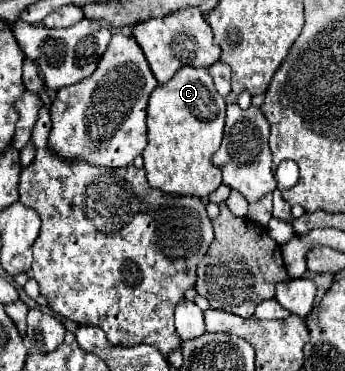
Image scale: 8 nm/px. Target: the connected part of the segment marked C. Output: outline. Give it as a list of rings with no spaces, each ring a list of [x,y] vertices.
[[[185,65],[175,73],[171,81],[157,85],[149,97],[149,107],[147,107],[149,143],[143,151],[145,173],[147,173],[149,185],[165,193],[189,195],[189,197],[199,197],[199,199],[211,195],[221,185],[221,169],[217,169],[211,163],[211,157],[221,145],[223,121],[225,121],[225,99],[217,93],[207,69],[195,69],[193,65]]]

